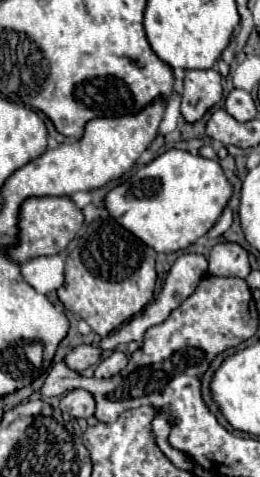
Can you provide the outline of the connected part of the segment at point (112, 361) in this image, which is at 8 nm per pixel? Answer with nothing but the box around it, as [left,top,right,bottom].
[95,350,127,378]

